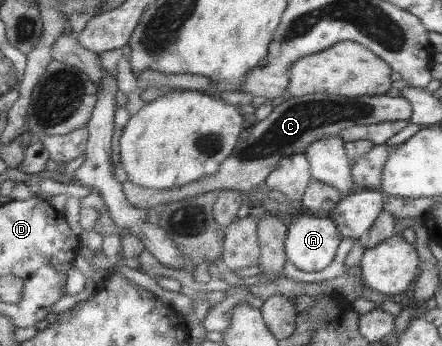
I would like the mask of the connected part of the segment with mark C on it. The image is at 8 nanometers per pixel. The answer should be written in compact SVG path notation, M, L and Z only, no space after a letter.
M317 92L299 97L289 96L273 108L271 114L261 121L249 125L249 137L238 142L222 162L218 173L200 177L197 181L168 190L147 189L126 180L122 190L127 202L135 209L148 211L161 204L179 202L186 198L229 188L239 190L247 198L247 193L261 185L273 168L284 158L294 153L303 154L305 148L327 134L340 135L340 131L352 125L373 125L381 122L409 120L412 105L403 96L391 97L386 94L357 97L336 96Z

